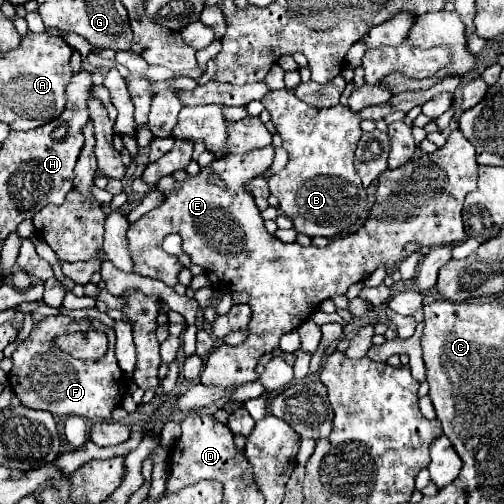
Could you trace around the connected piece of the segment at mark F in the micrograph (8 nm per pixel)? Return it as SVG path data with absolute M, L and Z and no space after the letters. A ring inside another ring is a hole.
M66 315L44 317L42 321L34 323L30 337L18 345L12 359L14 367L8 375L8 381L16 397L22 401L22 405L30 409L50 411L52 415L78 415L90 421L110 421L112 409L116 409L122 403L122 397L126 395L128 379L124 371L118 367L114 357L114 331L100 321L92 319L76 321ZM90 329L100 329L108 335L106 357L98 361L90 363L78 361L52 345L52 339L56 335L70 331L90 331Z

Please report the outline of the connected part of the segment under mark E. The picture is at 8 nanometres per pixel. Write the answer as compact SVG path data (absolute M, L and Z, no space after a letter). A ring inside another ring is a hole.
M452 131L446 145L442 149L438 149L436 153L422 155L420 159L408 161L398 169L384 171L384 175L380 175L380 179L378 179L376 203L374 203L364 227L358 229L358 233L354 233L354 235L332 241L324 249L318 249L314 245L302 247L300 243L282 243L280 239L276 239L274 235L270 235L266 231L260 211L254 203L254 197L244 189L244 185L250 179L254 179L256 175L260 175L262 171L266 171L272 165L272 159L274 159L272 145L264 147L260 151L250 151L248 155L224 155L224 157L216 159L210 167L200 169L200 173L196 177L190 177L184 183L178 183L176 193L168 195L160 207L148 211L144 217L140 217L136 223L132 223L128 229L128 241L130 241L128 247L130 247L132 259L134 259L134 271L138 275L160 279L170 287L174 287L178 283L176 277L182 269L182 263L178 261L178 257L162 251L164 237L170 233L178 233L184 241L182 243L184 253L190 257L190 261L194 265L204 267L204 271L212 283L212 289L216 289L220 293L246 291L250 295L252 316L250 325L248 325L248 329L250 329L248 339L242 345L228 347L228 349L222 349L222 345L220 345L218 349L214 349L208 355L204 369L200 373L200 383L204 383L204 385L236 387L246 381L254 381L258 377L258 373L254 371L258 357L268 351L274 351L284 333L298 329L310 317L314 307L318 309L322 301L326 301L334 295L344 295L352 283L358 283L358 281L366 279L368 275L372 275L378 265L390 267L390 265L398 263L402 259L402 249L408 241L416 241L422 247L436 247L436 245L460 243L466 239L466 231L464 231L464 223L462 223L462 203L464 203L466 193L476 189L478 163L476 163L474 145L468 139L464 139L464 135L460 131ZM212 175L220 177L226 183L226 189L220 189L218 185L214 185L210 181Z

